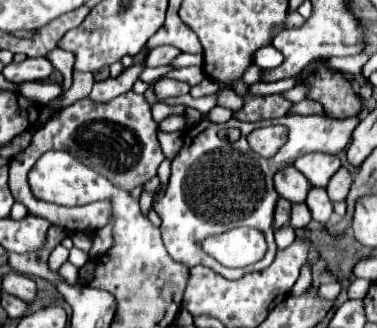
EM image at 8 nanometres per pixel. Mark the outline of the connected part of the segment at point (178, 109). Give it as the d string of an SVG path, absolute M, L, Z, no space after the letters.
M157 101L156 107L152 107L152 115L154 115L154 119L160 123L163 119L166 118L166 115L170 114L183 114L185 111L185 105L176 105L176 106L168 106L163 102Z

